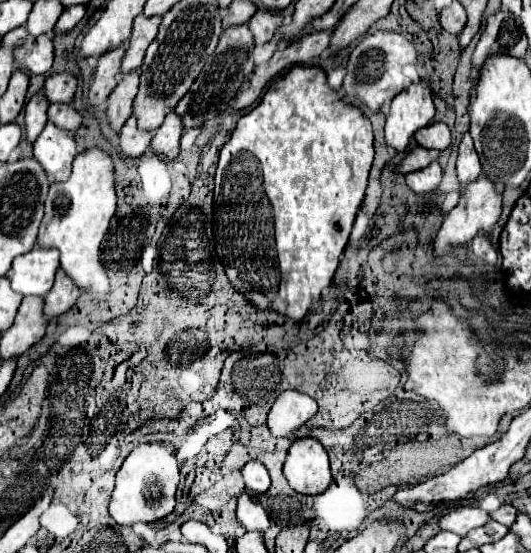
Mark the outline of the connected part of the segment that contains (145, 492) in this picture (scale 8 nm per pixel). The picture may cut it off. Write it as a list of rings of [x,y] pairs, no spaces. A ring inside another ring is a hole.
[[[148,442],[136,446],[122,468],[116,474],[116,488],[110,500],[110,516],[120,526],[132,526],[134,522],[156,522],[174,510],[174,496],[178,490],[180,468],[176,450],[170,442]]]

